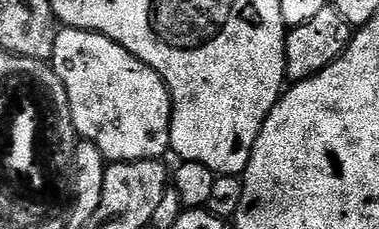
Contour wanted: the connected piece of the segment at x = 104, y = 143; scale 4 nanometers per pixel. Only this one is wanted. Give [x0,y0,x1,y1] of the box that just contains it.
[49,27,171,163]

